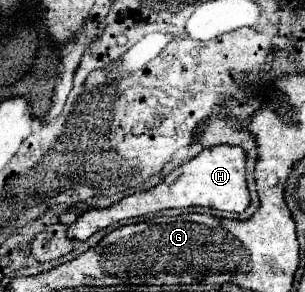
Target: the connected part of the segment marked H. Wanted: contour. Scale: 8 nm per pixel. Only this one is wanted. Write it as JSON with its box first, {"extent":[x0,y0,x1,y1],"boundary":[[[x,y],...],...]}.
{"extent":[66,144,250,240],"boundary":[[[218,144],[212,148],[204,148],[200,154],[196,154],[186,164],[176,166],[154,188],[130,194],[108,208],[86,210],[84,214],[78,216],[76,222],[68,224],[66,236],[72,240],[88,240],[96,230],[118,224],[120,220],[126,220],[126,218],[144,216],[144,214],[158,212],[164,208],[204,206],[204,208],[216,208],[216,210],[226,210],[226,212],[244,212],[248,208],[248,202],[250,202],[244,170],[246,170],[246,158],[244,158],[244,150],[240,150],[240,146]]]}

